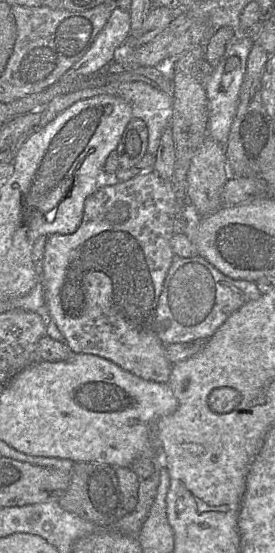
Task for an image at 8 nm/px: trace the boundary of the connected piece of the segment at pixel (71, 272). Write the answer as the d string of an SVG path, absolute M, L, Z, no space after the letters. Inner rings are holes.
M151 171L98 188L86 198L82 222L76 232L47 236L42 276L47 316L54 320L74 354L99 356L147 381L169 381L173 363L155 331L155 313L166 275L175 257L171 238L181 205L180 194L173 183ZM117 203L125 203L129 208L129 217L122 223L107 220L108 211Z

